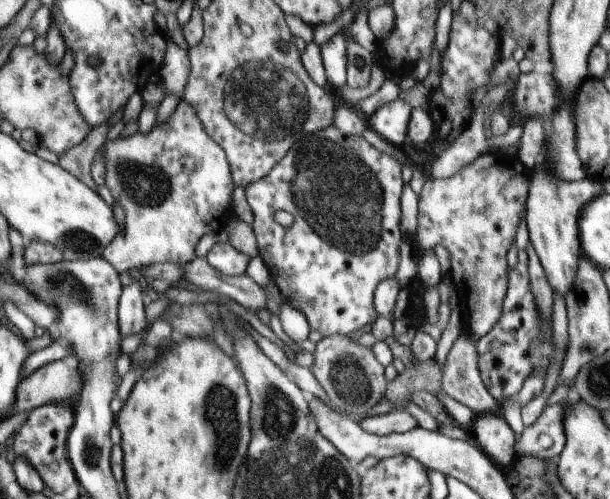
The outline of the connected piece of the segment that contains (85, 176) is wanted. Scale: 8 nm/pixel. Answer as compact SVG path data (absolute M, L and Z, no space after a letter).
M100 123L98 127L88 130L81 143L58 155L58 166L94 192L97 186L92 182L90 167L92 167L94 153L104 144L108 129L106 123Z

